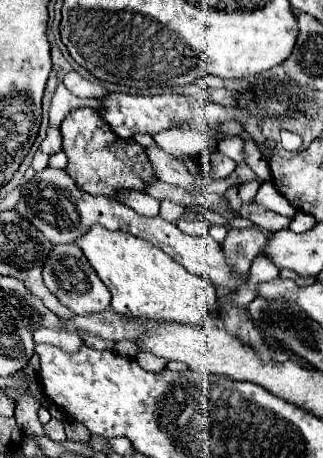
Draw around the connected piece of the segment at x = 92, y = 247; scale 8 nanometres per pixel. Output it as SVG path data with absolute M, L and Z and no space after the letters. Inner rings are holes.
M93 225L77 245L83 249L85 257L89 257L99 279L109 287L113 295L111 303L117 313L191 325L201 325L219 317L215 285L207 277L189 273L183 265L177 265L177 261L147 241L125 231L109 231L101 225Z

